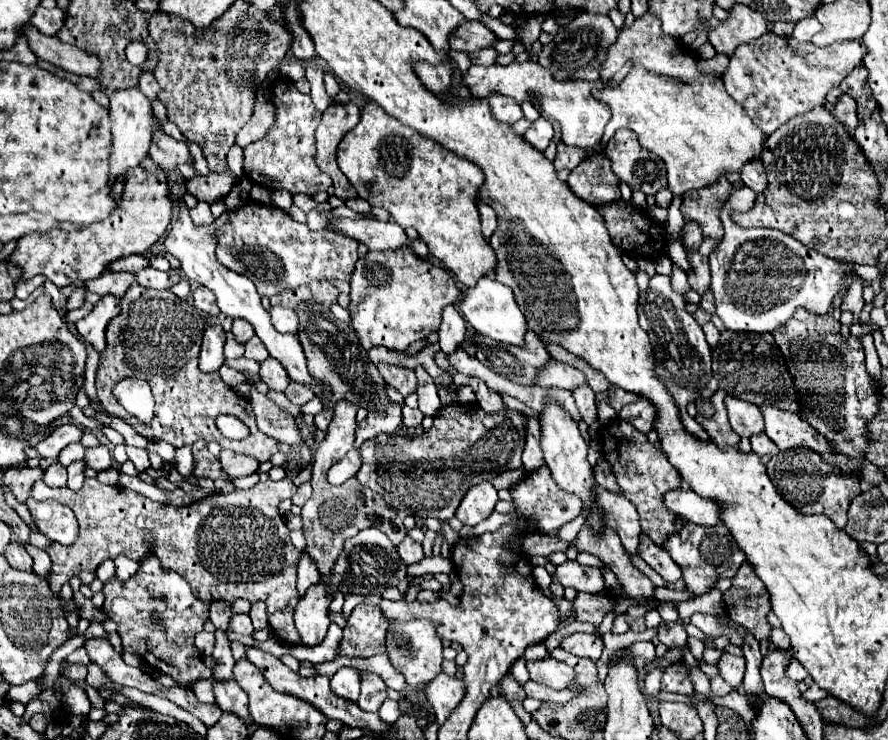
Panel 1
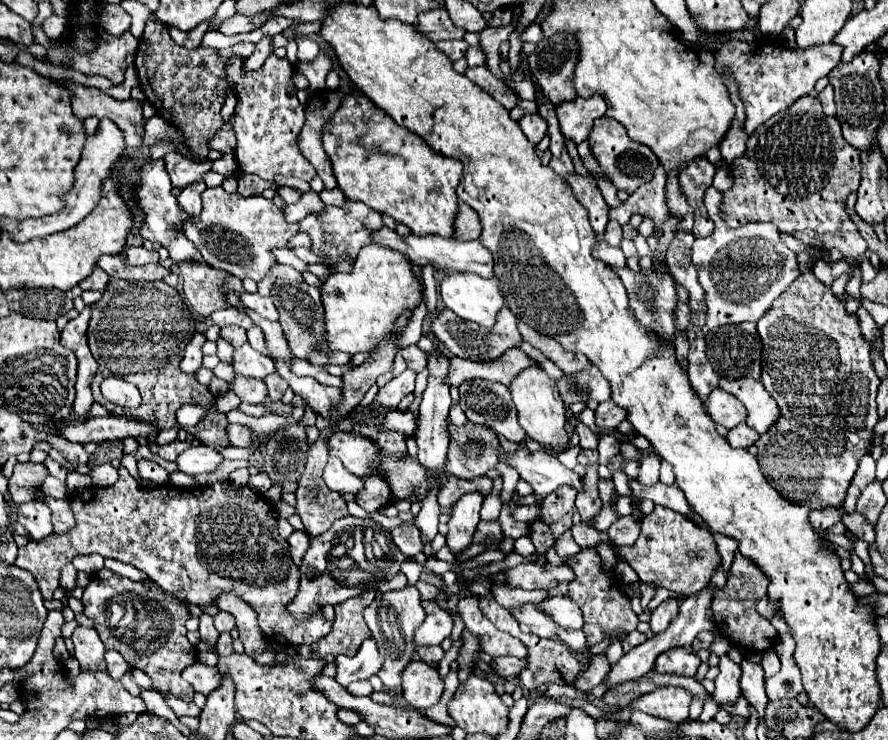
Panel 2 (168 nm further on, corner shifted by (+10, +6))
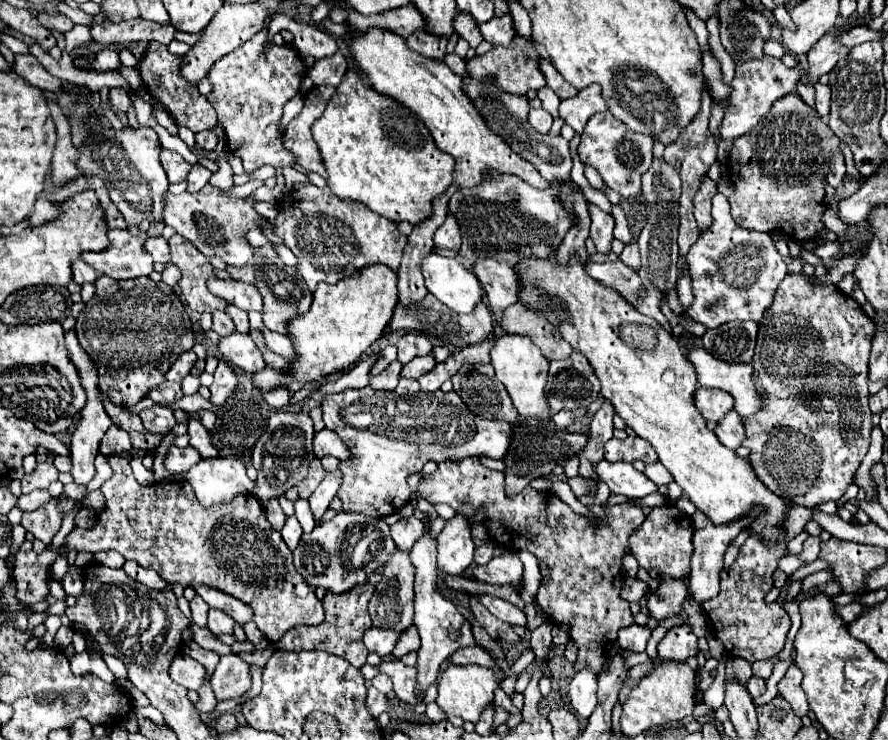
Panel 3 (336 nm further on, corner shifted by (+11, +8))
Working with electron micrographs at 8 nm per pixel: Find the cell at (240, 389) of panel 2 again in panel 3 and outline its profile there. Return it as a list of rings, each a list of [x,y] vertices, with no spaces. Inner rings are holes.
[[[220,361],[218,369],[214,371],[214,383],[210,385],[210,403],[212,405],[222,405],[236,389],[236,373]]]

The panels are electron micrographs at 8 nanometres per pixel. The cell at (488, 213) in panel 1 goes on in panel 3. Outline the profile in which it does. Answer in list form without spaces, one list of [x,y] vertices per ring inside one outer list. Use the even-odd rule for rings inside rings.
[[[448,215],[446,221],[434,233],[434,245],[438,249],[452,249],[452,251],[460,249],[460,227],[452,215]]]

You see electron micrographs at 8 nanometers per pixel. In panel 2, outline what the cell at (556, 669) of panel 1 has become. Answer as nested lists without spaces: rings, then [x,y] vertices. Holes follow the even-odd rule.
[[[499,657],[491,665],[493,665],[493,669],[501,677],[511,679],[511,677],[517,677],[523,669],[527,669],[527,659],[519,659],[519,657]]]

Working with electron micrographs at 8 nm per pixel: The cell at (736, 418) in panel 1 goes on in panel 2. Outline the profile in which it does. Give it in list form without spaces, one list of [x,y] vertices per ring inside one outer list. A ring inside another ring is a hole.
[[[719,387],[709,393],[707,405],[709,405],[711,419],[727,429],[733,429],[733,427],[745,423],[747,411],[743,409],[743,403],[739,403],[737,397],[731,397],[731,393],[727,393]]]

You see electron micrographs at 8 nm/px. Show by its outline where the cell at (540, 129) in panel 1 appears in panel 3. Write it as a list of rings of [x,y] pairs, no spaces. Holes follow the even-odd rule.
[[[530,109],[530,125],[540,131],[540,133],[548,133],[552,127],[553,118],[548,111],[544,109]]]

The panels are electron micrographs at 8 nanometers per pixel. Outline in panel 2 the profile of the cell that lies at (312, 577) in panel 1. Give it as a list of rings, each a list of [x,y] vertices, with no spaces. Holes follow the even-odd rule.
[[[295,531],[295,533],[287,539],[287,543],[289,543],[291,559],[293,559],[293,561],[295,561],[295,565],[299,567],[299,561],[303,561],[303,553],[307,551],[309,537],[307,537],[307,533],[303,533],[303,531]]]

